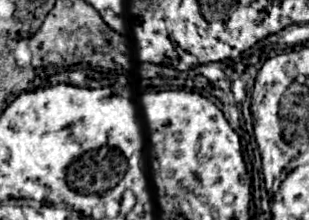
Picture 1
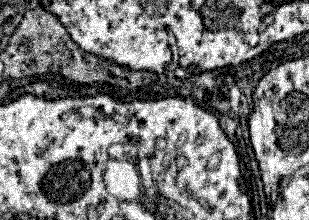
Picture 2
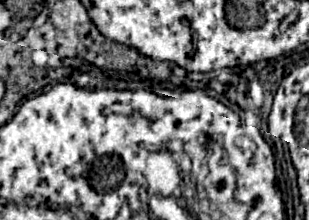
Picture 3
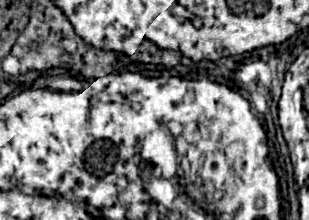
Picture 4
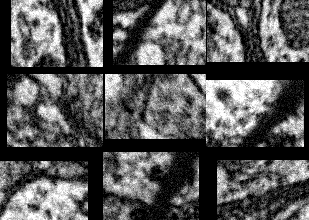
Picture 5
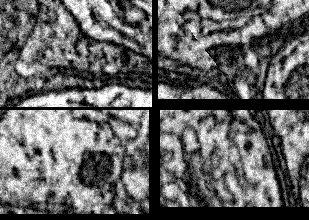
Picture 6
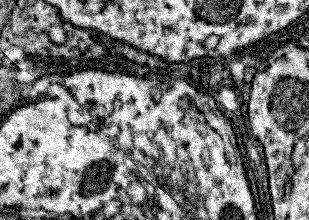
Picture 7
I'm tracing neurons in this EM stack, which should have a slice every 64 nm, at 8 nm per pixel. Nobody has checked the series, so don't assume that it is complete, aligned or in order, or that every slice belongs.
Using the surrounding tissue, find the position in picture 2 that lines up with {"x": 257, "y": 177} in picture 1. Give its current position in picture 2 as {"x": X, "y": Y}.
{"x": 254, "y": 187}

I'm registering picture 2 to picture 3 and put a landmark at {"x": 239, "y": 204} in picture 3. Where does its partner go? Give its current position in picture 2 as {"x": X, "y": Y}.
{"x": 207, "y": 199}

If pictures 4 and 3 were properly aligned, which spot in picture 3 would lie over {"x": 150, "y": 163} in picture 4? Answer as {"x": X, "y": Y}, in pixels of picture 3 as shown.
{"x": 159, "y": 178}

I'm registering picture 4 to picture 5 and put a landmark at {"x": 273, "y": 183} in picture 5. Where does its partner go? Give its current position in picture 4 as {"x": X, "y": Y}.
{"x": 291, "y": 29}

